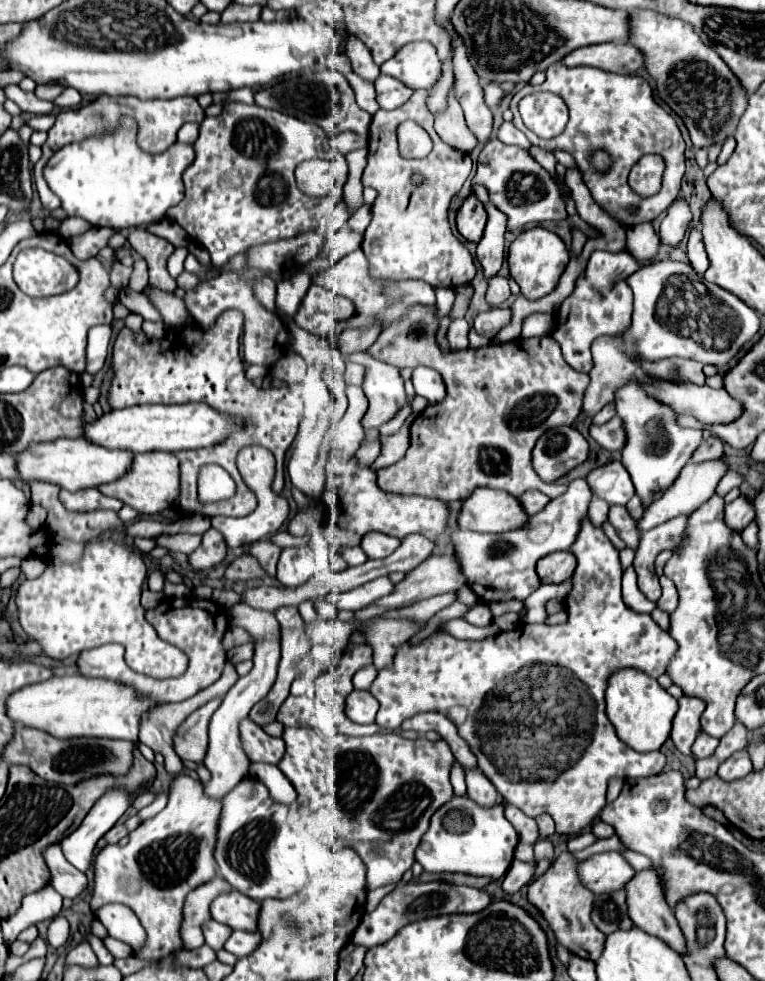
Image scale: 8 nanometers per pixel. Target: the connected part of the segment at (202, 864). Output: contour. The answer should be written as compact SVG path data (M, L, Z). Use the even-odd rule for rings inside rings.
M185 774L171 780L169 792L169 804L165 810L133 830L125 846L109 844L95 858L91 908L99 910L111 902L129 906L147 930L149 950L145 950L145 958L165 958L183 948L181 924L185 898L197 886L207 884L217 876L213 846L221 802L205 798L201 782ZM133 882L137 882L137 886L133 886Z

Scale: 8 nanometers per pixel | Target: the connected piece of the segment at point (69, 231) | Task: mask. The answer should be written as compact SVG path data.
M65 218L61 226L57 230L61 236L77 236L77 234L83 234L89 230L89 224L83 218Z

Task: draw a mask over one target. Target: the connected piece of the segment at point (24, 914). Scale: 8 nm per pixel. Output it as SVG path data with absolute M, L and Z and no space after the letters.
M45 886L29 896L23 898L19 910L3 920L3 938L5 944L13 944L19 932L23 932L29 926L35 926L43 920L51 920L61 912L61 896L51 888Z

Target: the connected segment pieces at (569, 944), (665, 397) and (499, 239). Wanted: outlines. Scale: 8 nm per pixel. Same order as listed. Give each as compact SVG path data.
M569 850L561 852L551 868L533 884L529 884L529 892L527 892L527 900L543 914L543 918L547 920L549 928L553 930L555 938L575 956L585 958L585 960L593 960L597 962L597 958L603 954L605 950L605 940L607 934L603 934L593 922L591 922L591 910L593 910L593 892L587 890L579 878L579 864L581 860L577 860Z
M653 382L649 394L661 402L669 402L679 414L689 414L703 424L731 424L743 416L743 404L731 398L725 390L693 386L685 382Z
M473 184L475 198L485 206L487 210L487 226L481 242L477 244L477 258L485 270L485 276L495 276L503 264L505 258L505 232L507 232L507 216L493 206L489 192L481 184Z

